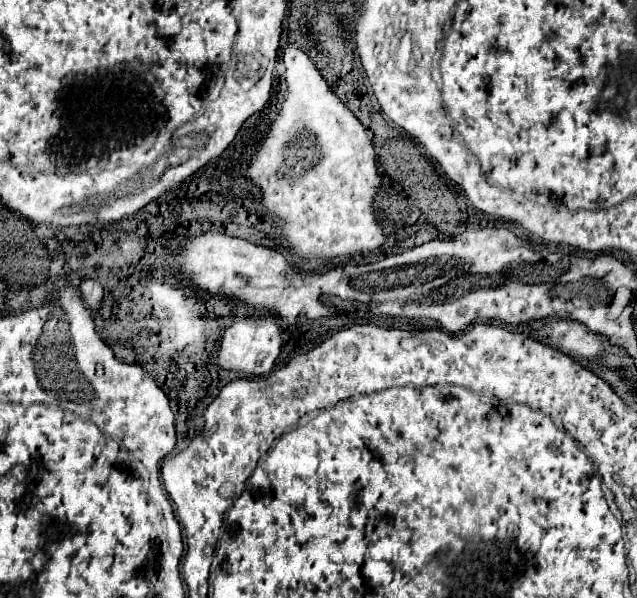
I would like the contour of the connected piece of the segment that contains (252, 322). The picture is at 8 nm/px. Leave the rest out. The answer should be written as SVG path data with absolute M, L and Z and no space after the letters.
M252 315L252 317L242 317L240 321L232 323L222 339L220 347L220 357L218 363L224 369L230 371L242 371L248 377L258 377L258 375L268 375L272 371L272 365L280 353L282 347L282 329L280 329L280 319L278 315Z

